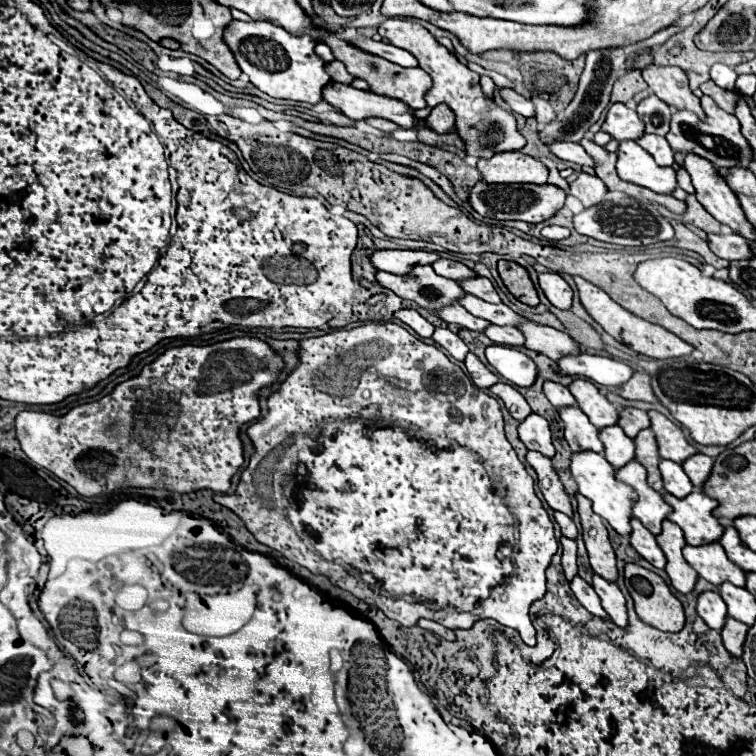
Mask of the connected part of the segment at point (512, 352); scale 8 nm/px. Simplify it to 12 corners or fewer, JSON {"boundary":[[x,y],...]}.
{"boundary":[[490,344],[486,358],[514,386],[532,386],[534,362],[518,348]]}

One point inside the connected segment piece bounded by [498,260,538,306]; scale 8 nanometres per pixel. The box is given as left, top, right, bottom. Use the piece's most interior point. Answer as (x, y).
(515, 277)

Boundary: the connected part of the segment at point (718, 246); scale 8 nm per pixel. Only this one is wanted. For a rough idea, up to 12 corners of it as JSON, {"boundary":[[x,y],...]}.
{"boundary":[[708,234],[710,250],[726,260],[754,258],[738,236]]}

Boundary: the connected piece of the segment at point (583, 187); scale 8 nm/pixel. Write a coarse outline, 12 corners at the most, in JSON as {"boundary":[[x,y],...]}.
{"boundary":[[580,172],[568,194],[588,206],[600,204],[608,188],[596,174]]}

